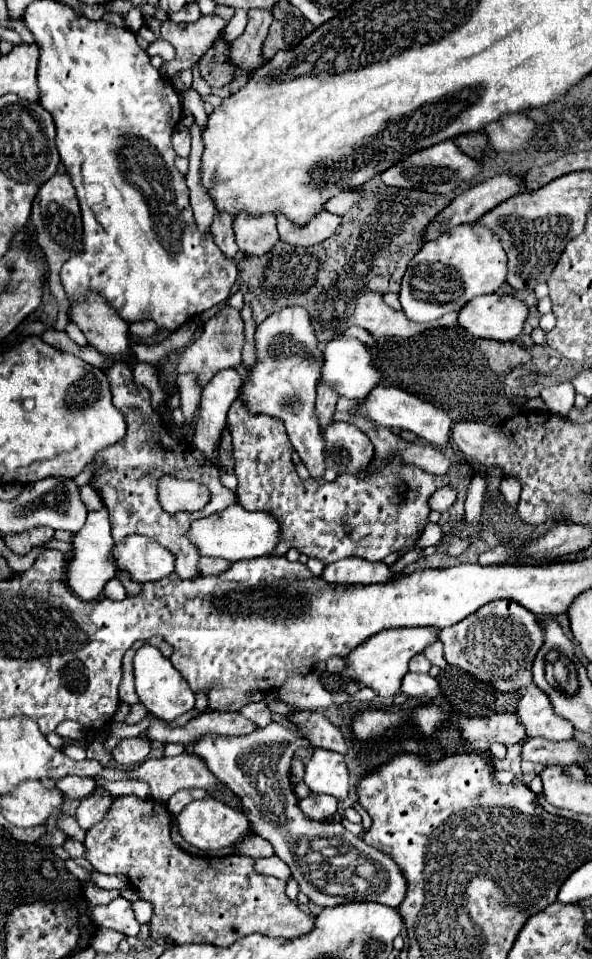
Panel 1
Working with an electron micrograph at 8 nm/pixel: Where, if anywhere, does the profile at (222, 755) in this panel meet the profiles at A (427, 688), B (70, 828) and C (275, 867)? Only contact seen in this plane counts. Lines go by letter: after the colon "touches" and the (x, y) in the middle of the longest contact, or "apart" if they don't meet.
A: apart
B: apart
C: touches (284, 862)

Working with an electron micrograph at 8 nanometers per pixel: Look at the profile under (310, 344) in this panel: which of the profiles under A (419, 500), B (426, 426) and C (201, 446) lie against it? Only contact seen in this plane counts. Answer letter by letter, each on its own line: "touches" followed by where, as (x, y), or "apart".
A: touches (270, 416)
B: apart
C: touches (241, 385)

